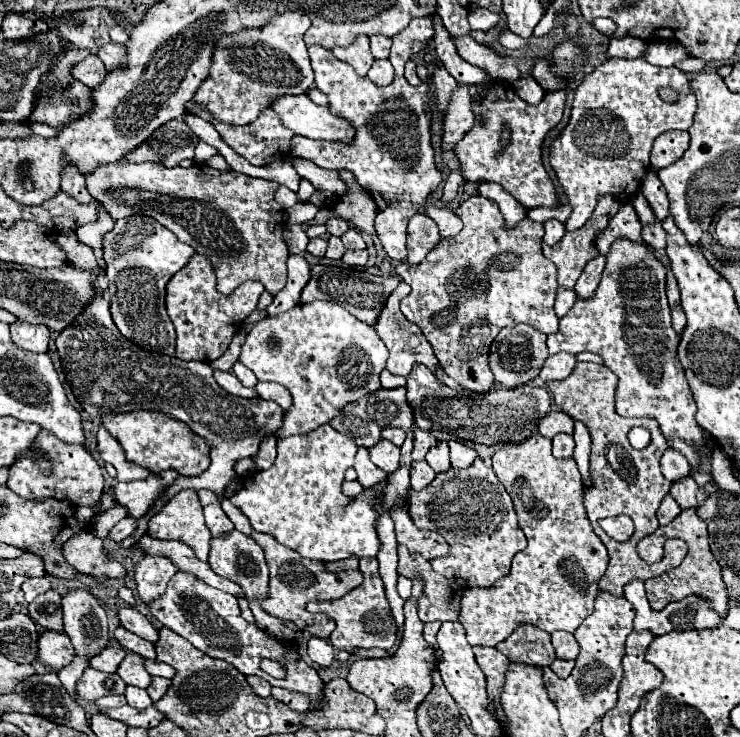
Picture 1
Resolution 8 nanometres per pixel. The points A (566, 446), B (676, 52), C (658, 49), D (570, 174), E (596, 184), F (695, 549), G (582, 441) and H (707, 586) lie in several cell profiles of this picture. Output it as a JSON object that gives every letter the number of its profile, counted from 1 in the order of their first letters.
{"A":1,"B":2,"C":2,"D":3,"E":3,"F":4,"G":5,"H":4}

